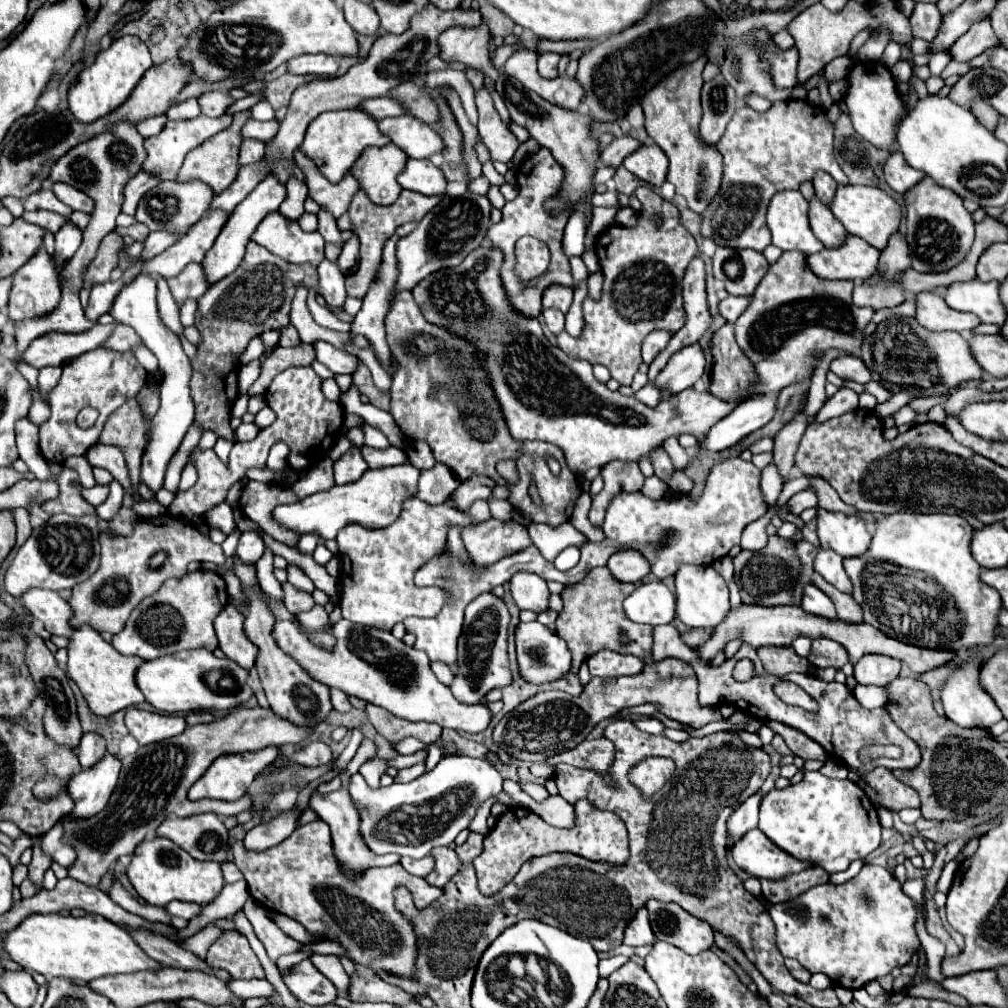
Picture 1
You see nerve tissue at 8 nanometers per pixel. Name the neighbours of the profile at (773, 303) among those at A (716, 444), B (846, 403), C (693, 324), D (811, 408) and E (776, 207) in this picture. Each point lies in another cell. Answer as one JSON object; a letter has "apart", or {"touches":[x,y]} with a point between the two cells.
{"A":{"touches":[759,393]},"B":"apart","C":"apart","D":{"touches":[823,355]},"E":{"touches":[797,250]}}

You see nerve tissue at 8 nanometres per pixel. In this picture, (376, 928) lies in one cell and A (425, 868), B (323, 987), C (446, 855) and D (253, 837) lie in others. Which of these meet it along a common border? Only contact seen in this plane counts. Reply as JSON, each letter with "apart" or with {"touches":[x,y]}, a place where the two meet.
{"A":{"touches":[409,872]},"B":"apart","C":{"touches":[431,884]},"D":{"touches":[271,846]}}

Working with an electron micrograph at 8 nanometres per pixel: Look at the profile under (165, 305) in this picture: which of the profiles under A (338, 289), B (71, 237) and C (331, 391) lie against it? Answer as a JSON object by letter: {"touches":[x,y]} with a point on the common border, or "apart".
{"A":"apart","B":"apart","C":"apart"}

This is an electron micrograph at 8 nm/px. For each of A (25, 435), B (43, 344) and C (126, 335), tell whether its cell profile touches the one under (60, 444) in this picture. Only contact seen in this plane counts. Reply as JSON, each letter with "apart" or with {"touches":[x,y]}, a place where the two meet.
{"A":{"touches":[39,448]},"B":{"touches":[80,355]},"C":{"touches":[114,350]}}

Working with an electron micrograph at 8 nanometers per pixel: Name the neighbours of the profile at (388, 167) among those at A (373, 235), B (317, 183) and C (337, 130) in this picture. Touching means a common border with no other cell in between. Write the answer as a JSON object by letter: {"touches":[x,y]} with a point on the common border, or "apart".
{"A":{"touches":[379,204]},"B":{"touches":[355,179]},"C":{"touches":[364,149]}}

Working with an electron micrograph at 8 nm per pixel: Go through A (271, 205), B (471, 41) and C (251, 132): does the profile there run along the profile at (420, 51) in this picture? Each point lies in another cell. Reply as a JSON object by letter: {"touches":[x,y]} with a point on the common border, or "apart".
{"A":{"touches":[278,177]},"B":{"touches":[454,26]},"C":{"touches":[275,134]}}

